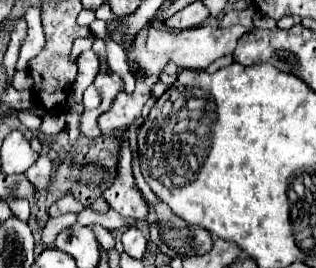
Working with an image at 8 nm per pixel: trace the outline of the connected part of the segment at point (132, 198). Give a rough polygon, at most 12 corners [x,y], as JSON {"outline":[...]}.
{"outline":[[124,134],[120,176],[102,196],[124,218],[144,220],[148,206],[132,176]]}

